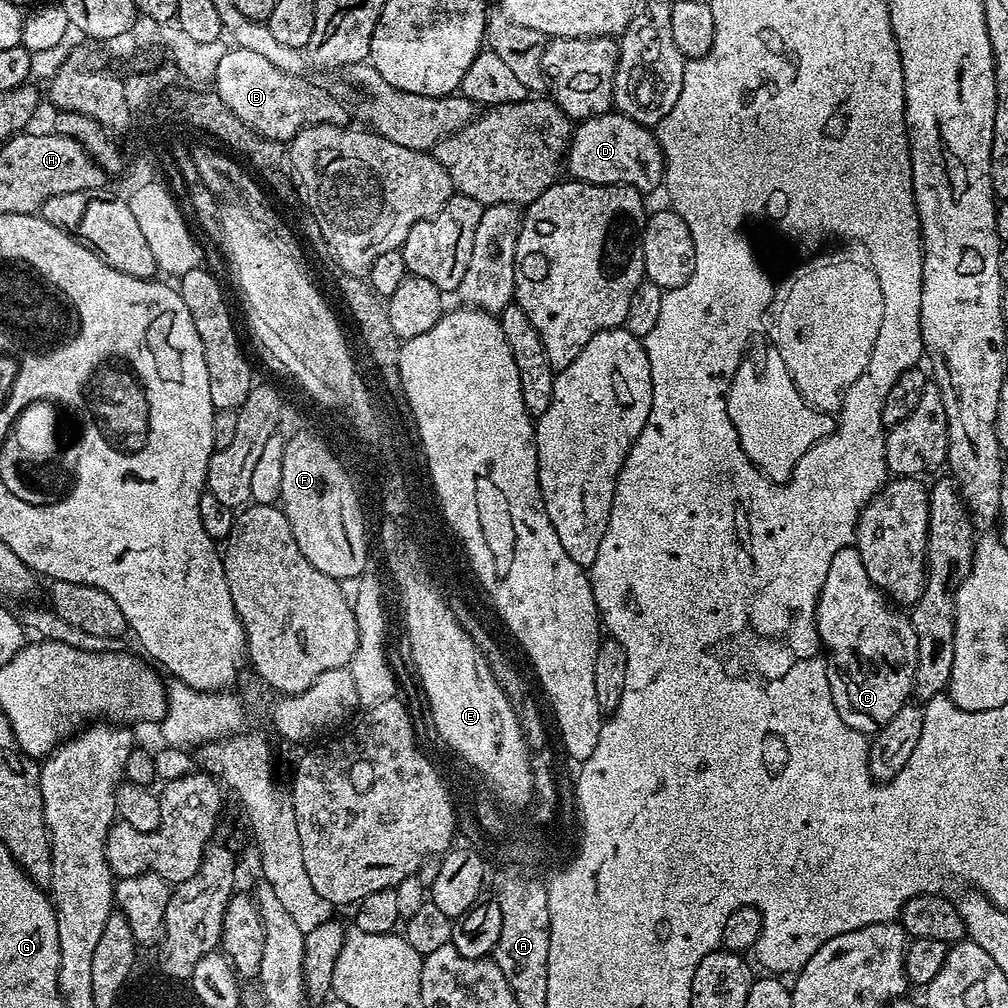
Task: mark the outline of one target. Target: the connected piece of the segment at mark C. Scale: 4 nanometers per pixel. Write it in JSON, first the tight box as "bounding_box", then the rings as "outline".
{"bounding_box":[814,547,918,734],"outline":[[[856,547],[838,550],[838,554],[830,558],[830,570],[826,570],[826,582],[822,582],[814,613],[816,629],[828,661],[828,681],[834,706],[846,726],[865,734],[874,734],[886,726],[886,722],[890,722],[890,718],[894,718],[913,695],[918,640],[911,619],[900,612],[903,611],[893,607],[884,593],[870,582],[870,574],[866,574],[866,566],[862,566],[860,551]]]}

